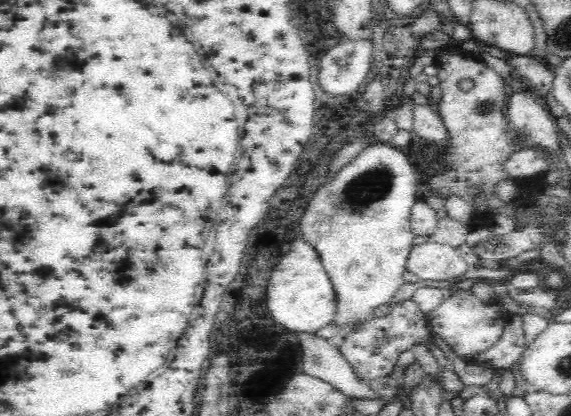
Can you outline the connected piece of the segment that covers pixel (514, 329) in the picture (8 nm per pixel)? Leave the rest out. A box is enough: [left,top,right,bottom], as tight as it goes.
[461,316,527,369]

